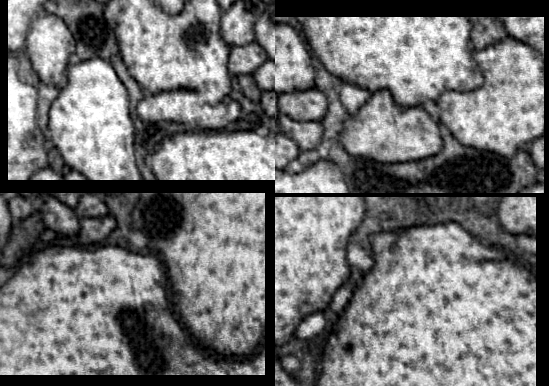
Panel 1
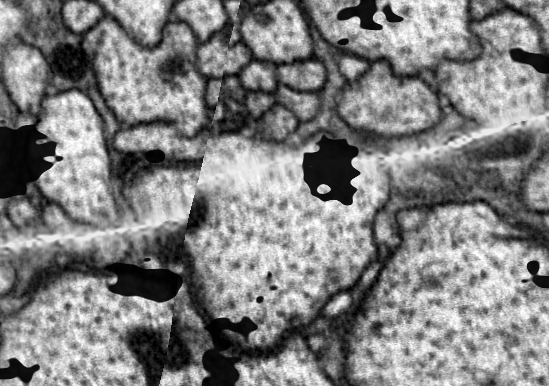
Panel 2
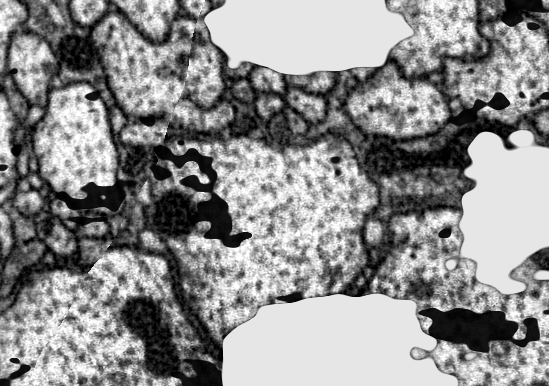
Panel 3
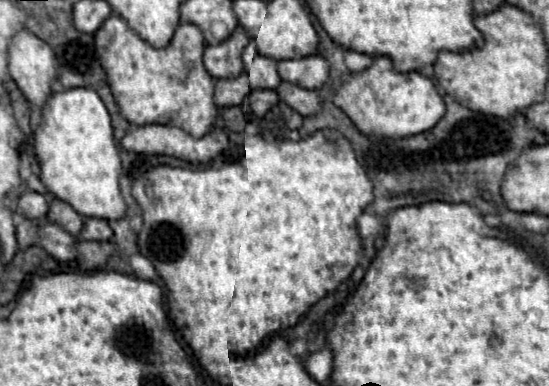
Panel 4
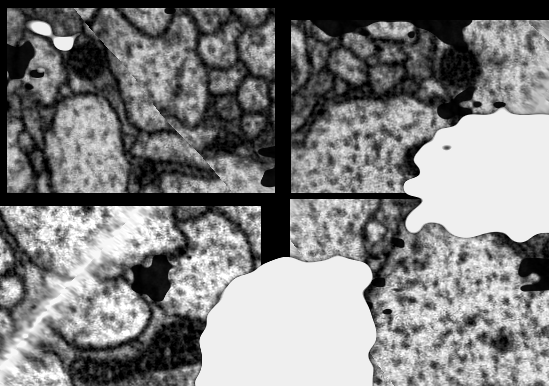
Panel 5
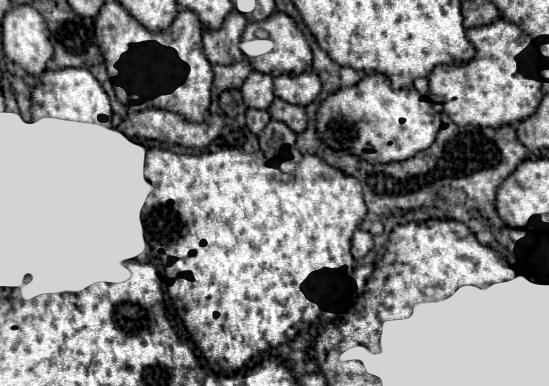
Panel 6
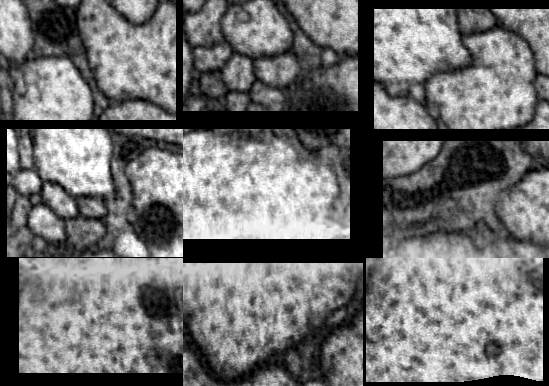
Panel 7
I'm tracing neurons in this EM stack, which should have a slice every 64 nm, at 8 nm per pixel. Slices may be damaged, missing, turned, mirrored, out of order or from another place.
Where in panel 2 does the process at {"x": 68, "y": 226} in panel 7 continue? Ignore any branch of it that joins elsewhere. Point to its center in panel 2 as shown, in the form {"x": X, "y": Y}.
{"x": 106, "y": 252}

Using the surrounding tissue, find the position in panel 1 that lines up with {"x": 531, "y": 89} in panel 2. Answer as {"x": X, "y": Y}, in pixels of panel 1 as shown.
{"x": 531, "y": 118}

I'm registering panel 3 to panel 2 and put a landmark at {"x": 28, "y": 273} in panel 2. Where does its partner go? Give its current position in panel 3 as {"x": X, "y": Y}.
{"x": 17, "y": 271}

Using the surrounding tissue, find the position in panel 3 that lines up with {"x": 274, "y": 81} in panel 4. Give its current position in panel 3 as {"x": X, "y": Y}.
{"x": 278, "y": 87}

